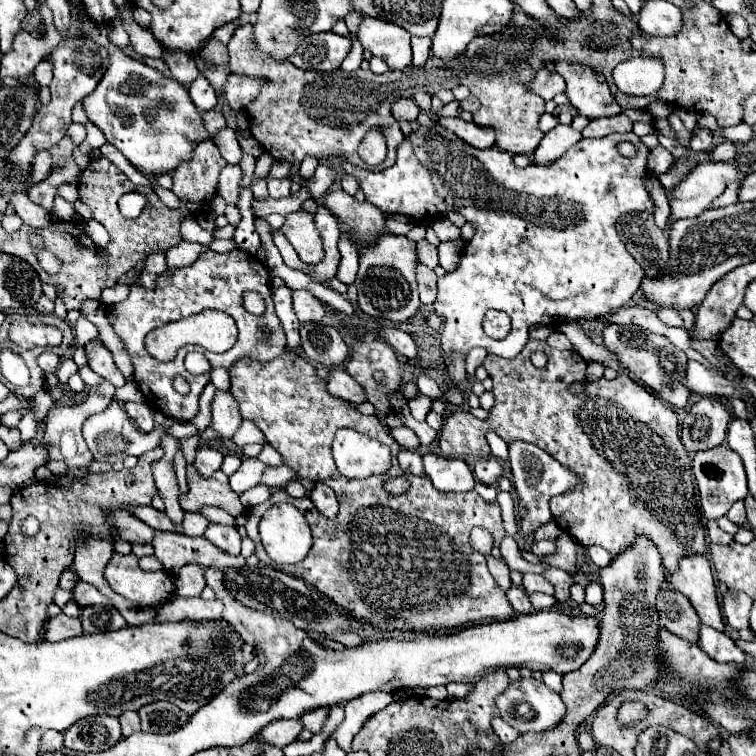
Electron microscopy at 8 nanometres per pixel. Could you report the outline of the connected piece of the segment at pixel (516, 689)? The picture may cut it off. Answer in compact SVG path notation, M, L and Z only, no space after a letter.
M520 677L518 681L510 681L510 685L504 689L504 693L500 697L496 697L496 707L500 709L502 719L520 733L548 731L562 721L564 711L566 711L566 705L562 703L560 695L554 693L550 687L546 687L542 681L536 681L534 677L530 677L530 679Z

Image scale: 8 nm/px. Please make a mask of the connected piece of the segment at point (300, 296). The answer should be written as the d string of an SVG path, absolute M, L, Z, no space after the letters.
M294 291L294 311L302 323L320 323L326 311L322 309L320 301L310 291Z

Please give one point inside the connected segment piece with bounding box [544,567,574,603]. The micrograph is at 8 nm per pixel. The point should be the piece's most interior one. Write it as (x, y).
(562, 582)

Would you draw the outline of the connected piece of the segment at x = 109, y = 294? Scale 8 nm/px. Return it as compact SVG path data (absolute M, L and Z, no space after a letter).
M114 285L110 289L104 289L100 299L102 299L104 305L116 305L116 303L124 301L128 297L128 293L130 293L130 287L128 285Z

